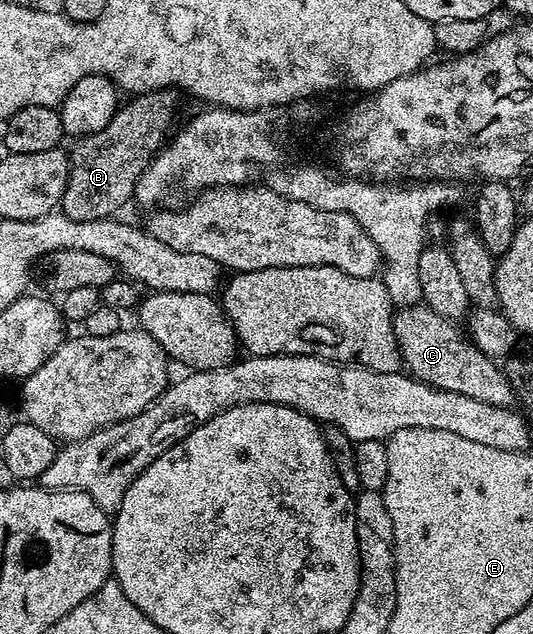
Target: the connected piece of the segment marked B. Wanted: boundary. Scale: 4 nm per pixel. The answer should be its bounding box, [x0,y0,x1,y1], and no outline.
[59,89,180,220]

